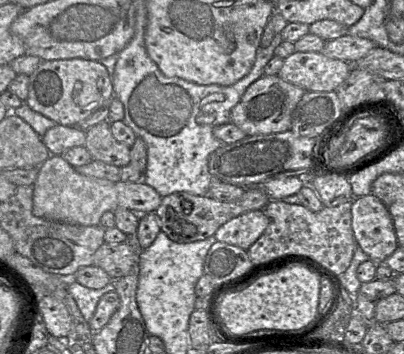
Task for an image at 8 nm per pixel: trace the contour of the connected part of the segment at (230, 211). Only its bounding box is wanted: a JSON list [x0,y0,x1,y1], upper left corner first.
[155,188,270,243]

